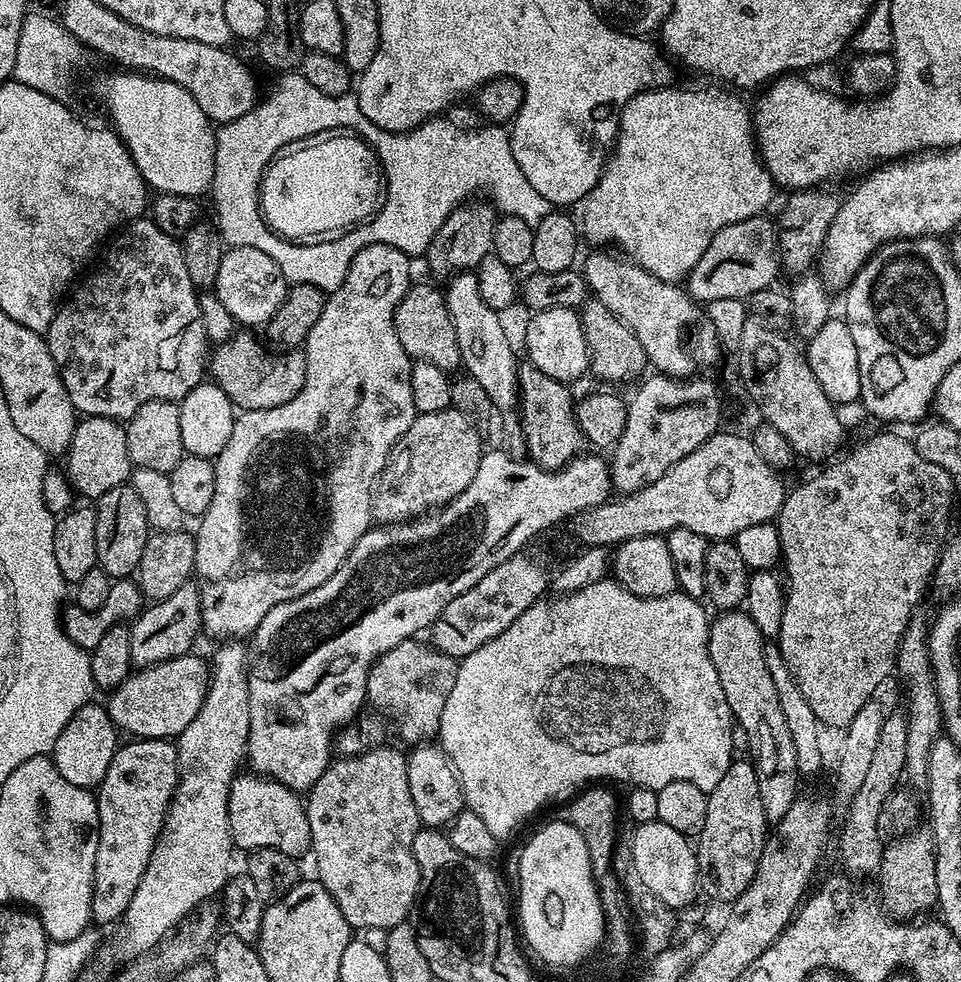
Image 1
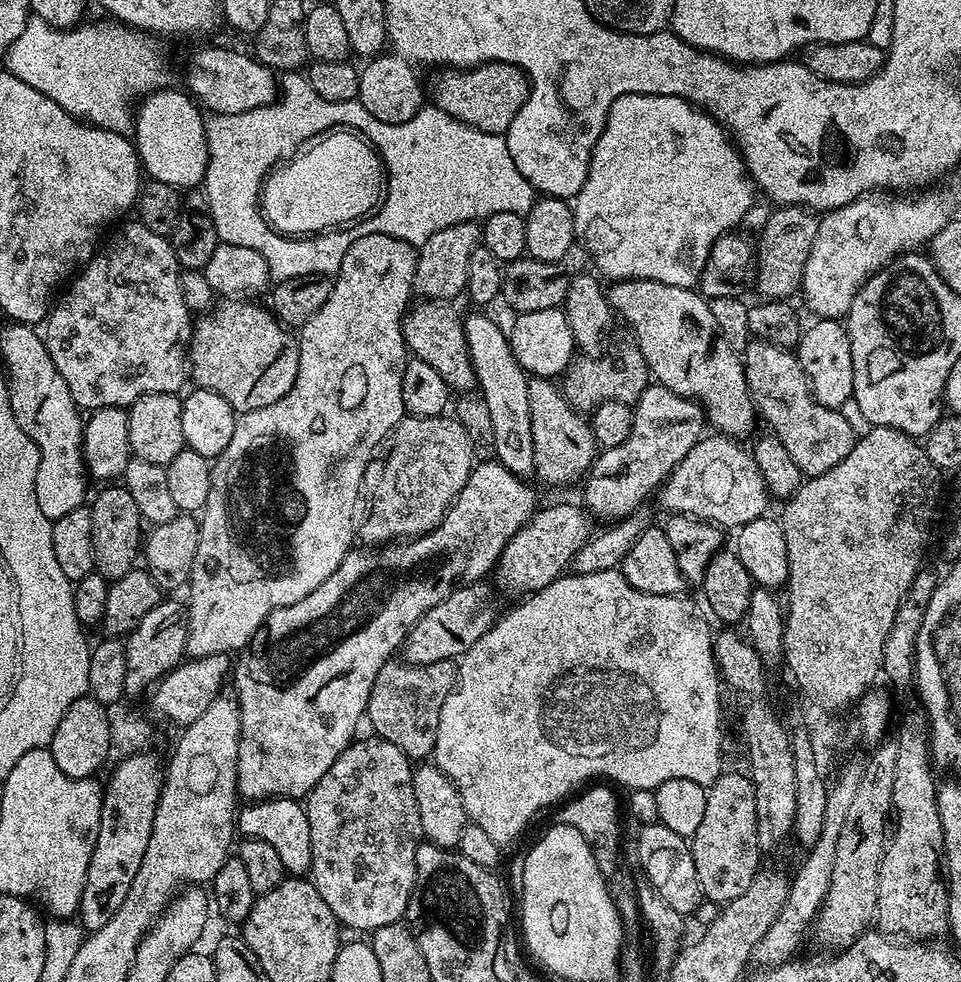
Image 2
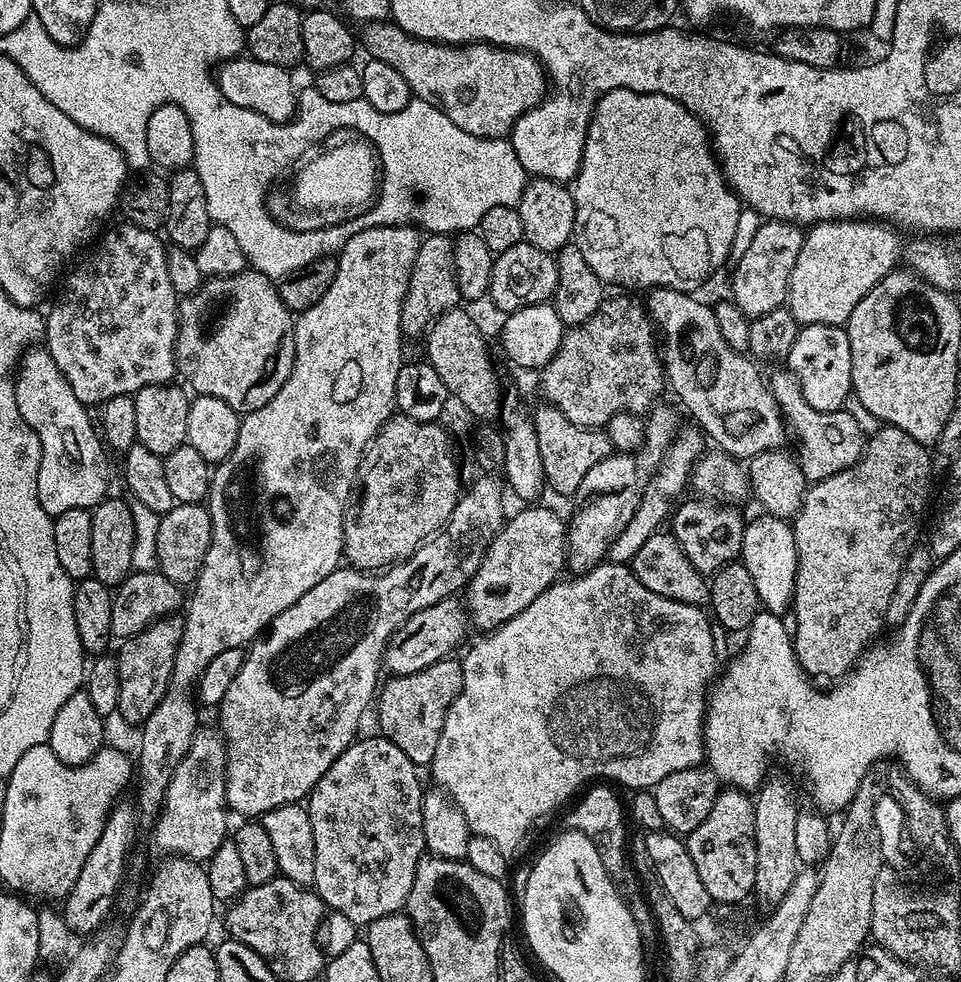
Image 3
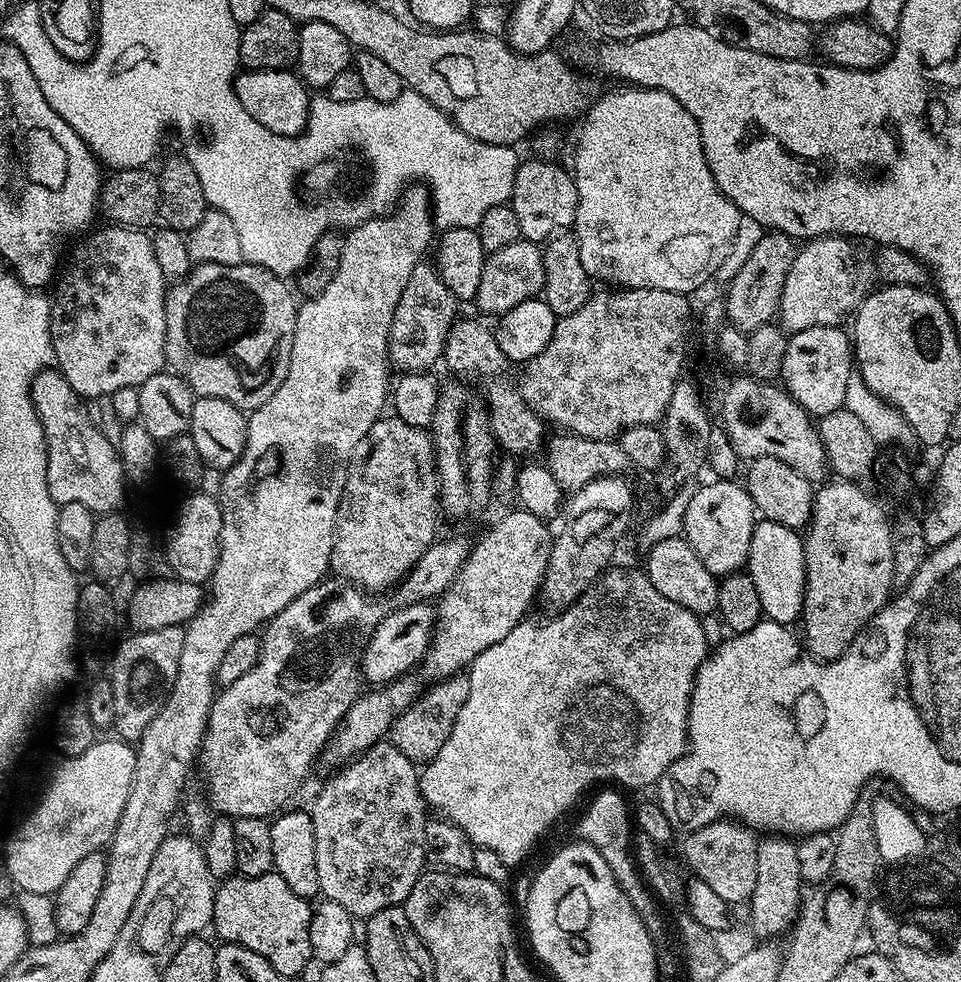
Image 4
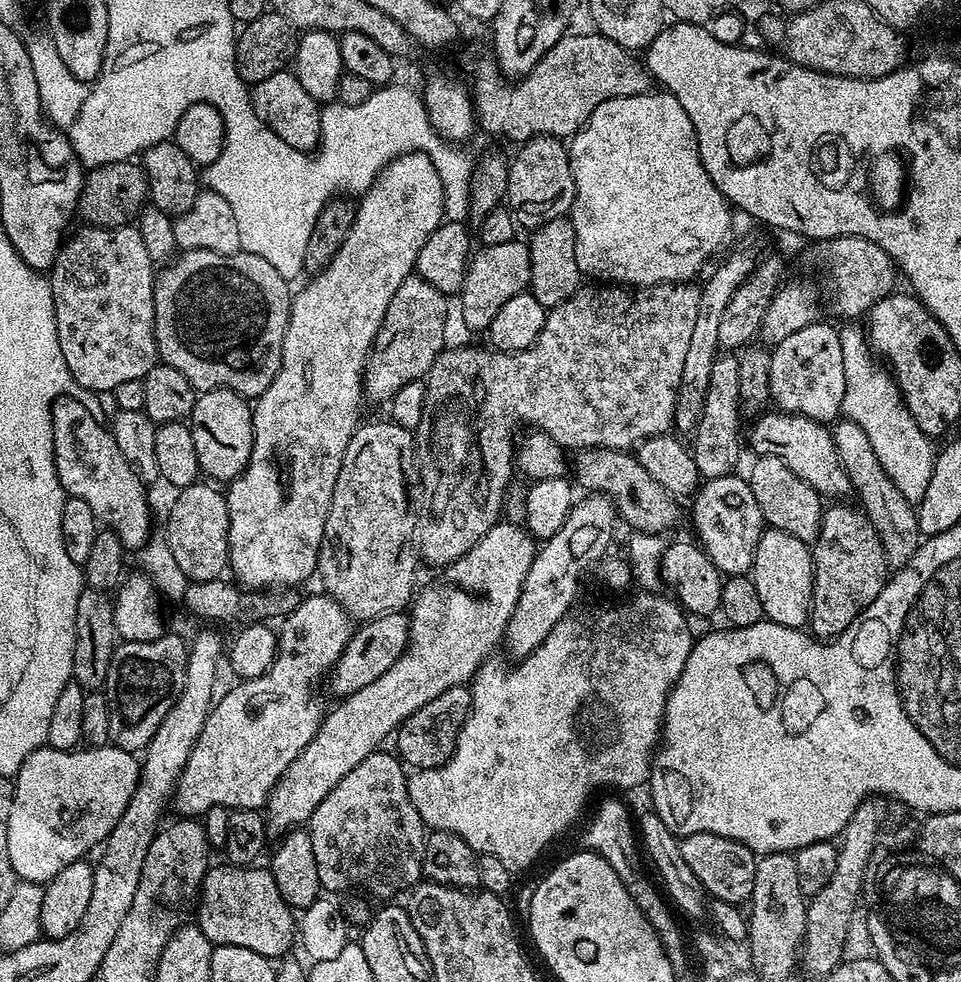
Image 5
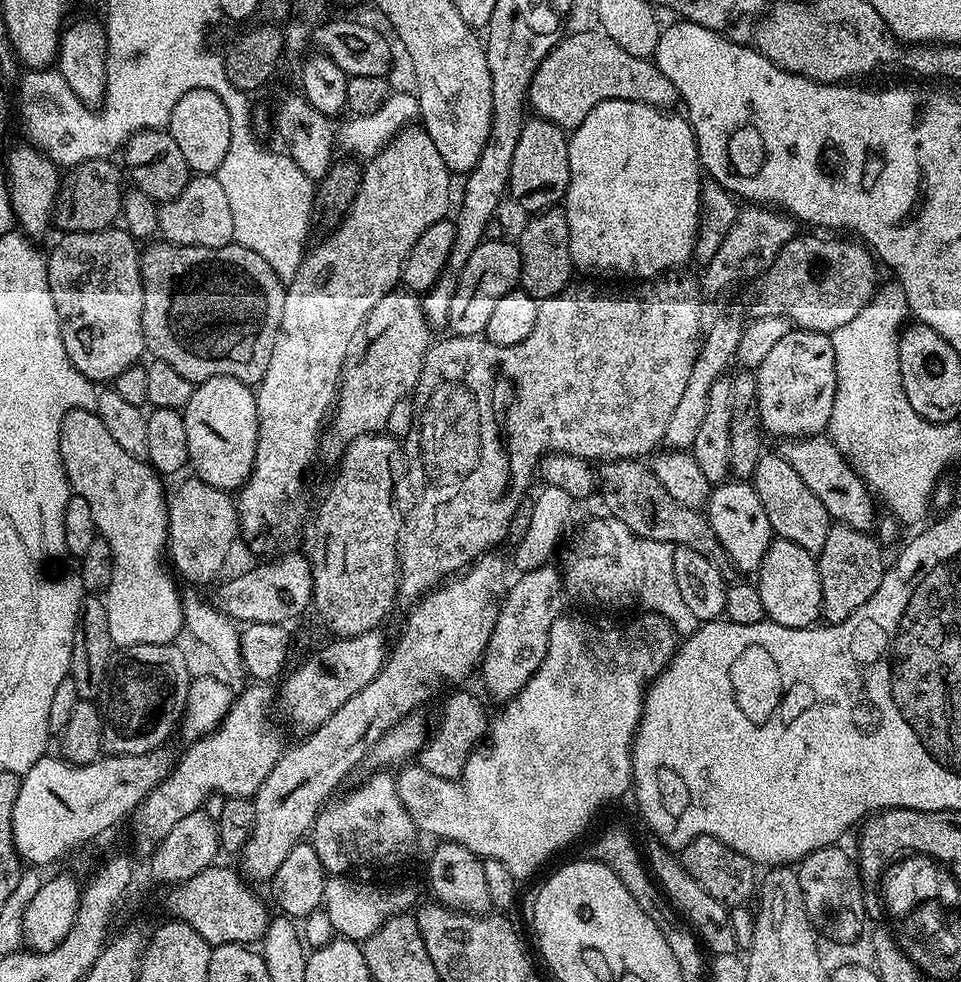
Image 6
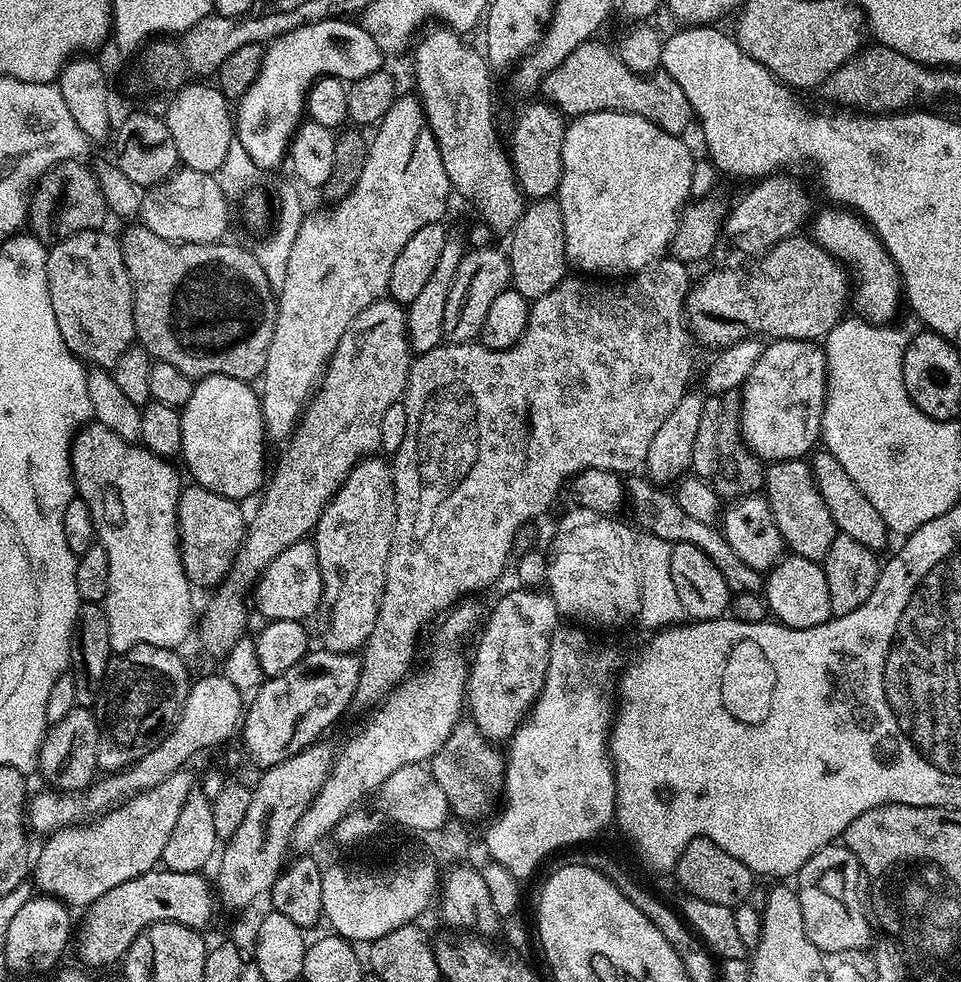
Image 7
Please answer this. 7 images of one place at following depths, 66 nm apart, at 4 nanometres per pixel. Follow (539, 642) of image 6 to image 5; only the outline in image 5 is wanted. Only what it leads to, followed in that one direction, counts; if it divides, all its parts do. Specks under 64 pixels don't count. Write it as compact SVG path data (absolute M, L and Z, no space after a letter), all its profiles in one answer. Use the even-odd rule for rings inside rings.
M601 494L585 495L585 500L573 503L572 513L566 518L562 530L554 534L554 538L543 541L537 547L536 557L526 574L526 582L523 583L518 606L514 606L514 614L510 614L510 622L504 631L502 641L503 647L508 647L508 652L512 658L523 658L529 656L538 646L542 646L544 639L558 626L558 622L564 616L573 611L572 603L576 600L576 595L580 592L580 579L584 576L584 568L591 564L599 565L605 559L604 551L608 548L608 543L612 540L612 527L618 524L618 513L616 507L607 496Z

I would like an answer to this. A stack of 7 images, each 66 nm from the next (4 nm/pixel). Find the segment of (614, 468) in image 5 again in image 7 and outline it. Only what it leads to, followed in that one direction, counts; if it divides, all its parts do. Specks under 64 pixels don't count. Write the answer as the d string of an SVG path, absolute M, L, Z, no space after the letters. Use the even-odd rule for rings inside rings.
M636 474L627 481L626 504L629 509L632 507L633 518L644 527L641 529L647 535L662 538L671 545L698 546L698 550L702 550L708 555L710 562L714 562L714 566L718 566L722 578L726 578L729 593L759 593L763 589L765 577L758 570L746 566L746 562L742 562L742 558L738 558L738 554L732 552L730 542L726 542L723 531L713 524L697 522L691 514L686 514L686 510L682 510L682 506L678 506L675 495L671 491L663 490L661 485L653 484L643 475Z

